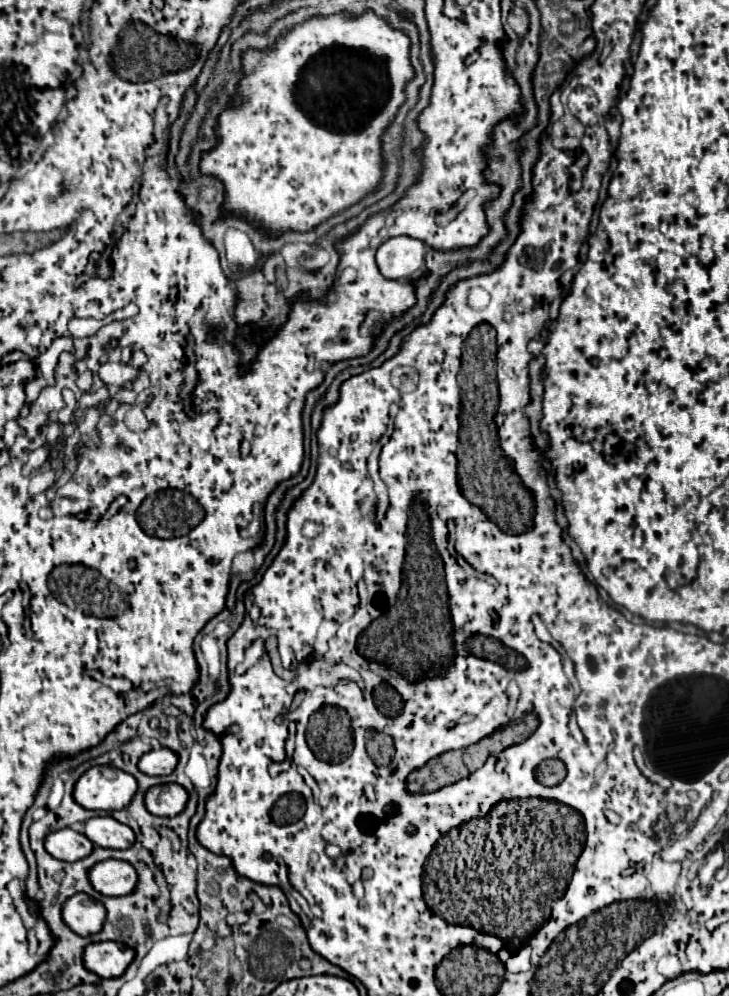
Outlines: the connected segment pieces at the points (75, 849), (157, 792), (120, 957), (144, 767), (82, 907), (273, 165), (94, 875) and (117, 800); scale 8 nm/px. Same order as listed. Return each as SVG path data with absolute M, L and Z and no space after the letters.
M65 827L65 829L53 831L51 835L47 835L43 847L55 859L77 861L91 853L93 843L83 833L77 833L71 827Z
M177 783L155 785L151 787L151 791L147 791L147 799L145 799L147 811L159 817L173 817L181 813L185 803L187 803L187 791Z
M103 941L103 943L89 943L83 949L83 965L87 971L99 975L101 979L107 977L121 977L129 963L133 961L135 951L123 943Z
M165 747L151 749L139 759L139 771L145 775L169 775L177 765L177 755Z
M77 893L61 907L63 923L77 935L91 935L101 931L105 921L105 907L85 893Z
M365 13L357 19L347 19L345 15L333 15L333 17L313 17L301 25L297 25L289 35L279 39L271 51L247 51L243 57L243 69L245 69L245 79L239 83L239 95L241 95L241 105L233 105L233 109L227 109L219 117L219 143L213 151L205 153L201 157L201 171L207 175L215 175L223 181L225 185L225 207L233 211L235 215L247 217L251 223L261 225L269 229L275 235L281 235L287 229L297 229L297 231L309 231L317 227L321 221L327 217L339 213L341 209L357 203L363 199L369 191L375 189L383 175L383 163L381 163L381 143L379 137L383 129L393 121L399 105L405 101L403 87L405 83L413 77L413 67L407 57L409 51L409 39L399 33L389 29L379 17L373 13Z
M107 859L87 871L89 883L101 895L129 895L135 889L137 873L127 861Z
M95 765L75 783L73 799L85 809L115 811L129 805L135 791L137 781L133 775L109 765Z

